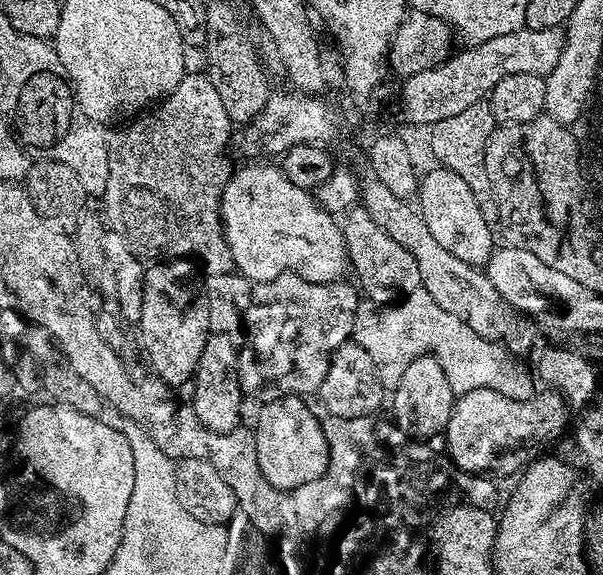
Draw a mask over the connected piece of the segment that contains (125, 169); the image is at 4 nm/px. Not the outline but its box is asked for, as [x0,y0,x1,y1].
[104,75,235,274]

